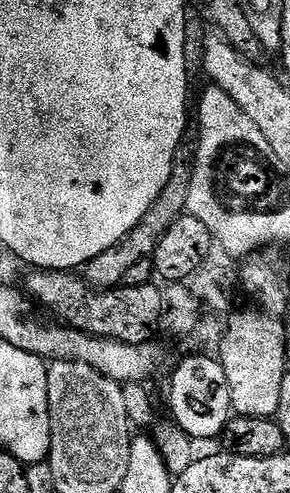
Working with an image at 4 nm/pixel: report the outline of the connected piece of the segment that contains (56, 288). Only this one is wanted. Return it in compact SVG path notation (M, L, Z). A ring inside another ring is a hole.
M41 269L29 273L32 274L28 277L26 293L31 300L33 297L42 308L49 309L56 316L53 318L83 333L93 333L96 337L110 337L115 341L140 345L153 336L152 328L159 323L160 316L163 318L166 313L166 297L162 289L159 289L161 286L156 283L97 289L84 294L85 282L78 279L75 272Z

